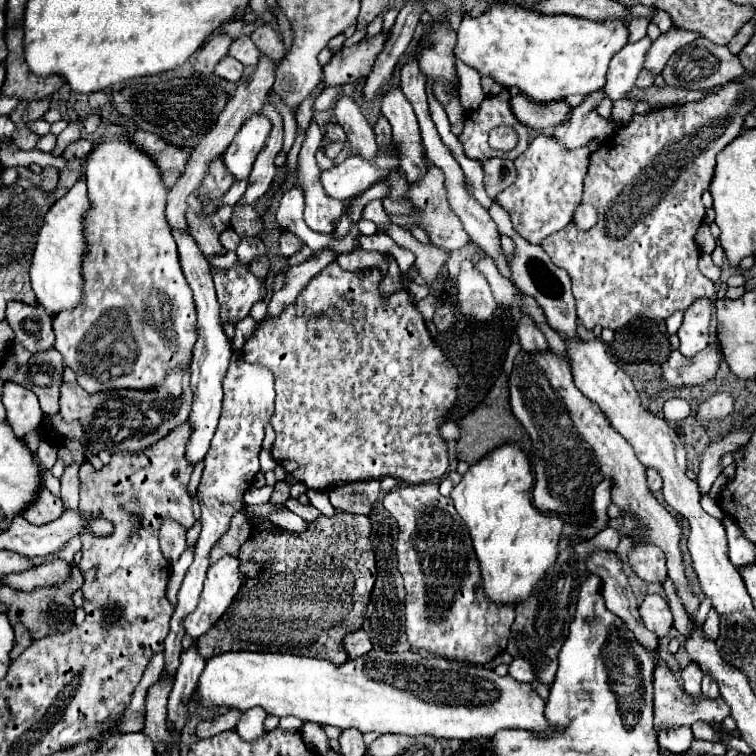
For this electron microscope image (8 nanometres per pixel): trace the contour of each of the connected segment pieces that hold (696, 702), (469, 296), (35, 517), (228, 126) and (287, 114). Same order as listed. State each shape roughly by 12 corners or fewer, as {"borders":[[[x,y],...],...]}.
{"borders":[[[664,660],[654,670],[654,726],[722,722],[730,708],[692,698]],[[464,260],[458,276],[462,314],[488,322],[496,302],[486,278]],[[46,486],[22,512],[32,524],[62,516],[62,500]],[[260,56],[168,194],[166,218],[190,234],[188,196],[236,132],[266,102],[276,64]],[[276,94],[278,112],[284,118],[284,148],[288,154],[296,138],[296,118],[290,108],[284,106]]]}

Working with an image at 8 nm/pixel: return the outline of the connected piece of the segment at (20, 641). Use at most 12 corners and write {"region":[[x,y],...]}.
{"region":[[14,624],[12,660],[34,642],[22,624]]}

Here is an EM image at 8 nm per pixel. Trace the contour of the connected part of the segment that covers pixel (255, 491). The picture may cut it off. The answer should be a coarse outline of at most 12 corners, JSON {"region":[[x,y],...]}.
{"region":[[272,486],[248,488],[244,502],[266,504],[272,494]]}

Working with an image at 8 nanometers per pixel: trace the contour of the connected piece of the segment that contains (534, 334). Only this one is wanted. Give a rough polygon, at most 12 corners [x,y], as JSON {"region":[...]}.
{"region":[[522,316],[518,338],[526,352],[548,352],[544,334]]}

